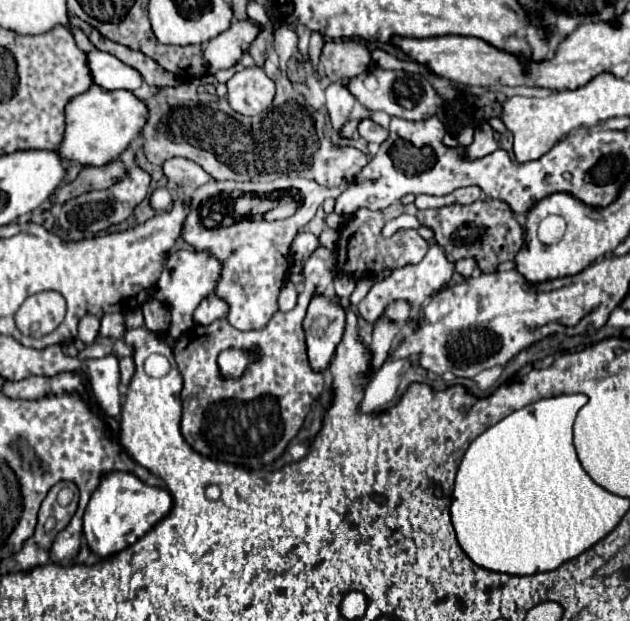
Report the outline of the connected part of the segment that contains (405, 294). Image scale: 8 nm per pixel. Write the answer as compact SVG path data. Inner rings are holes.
M435 244L435 246L429 248L427 256L425 256L419 264L411 264L411 266L397 268L397 270L393 270L387 278L377 280L377 282L373 284L373 288L369 290L369 294L359 302L357 310L359 310L359 314L361 314L367 322L375 322L375 320L383 314L385 306L387 306L389 302L393 302L393 300L409 300L411 306L413 306L413 310L419 310L425 300L429 300L435 292L439 292L441 288L447 286L447 282L451 280L453 272L455 272L455 264L449 262L449 260L445 258L443 250L439 250L439 246Z

